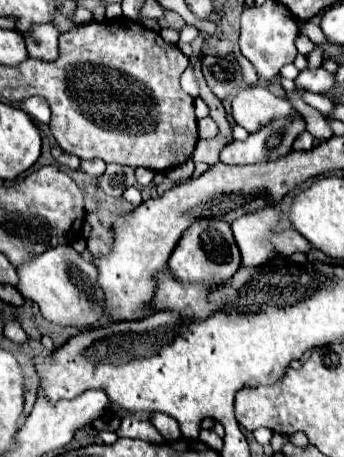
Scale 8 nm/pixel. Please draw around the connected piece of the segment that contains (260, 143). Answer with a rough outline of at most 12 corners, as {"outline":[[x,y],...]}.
{"outline":[[301,113],[271,119],[223,147],[227,165],[277,159],[305,131]]}

